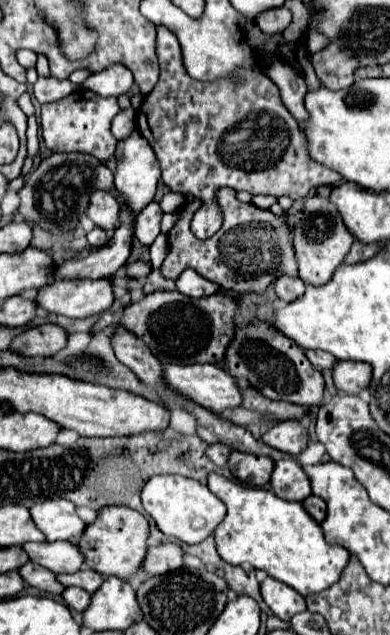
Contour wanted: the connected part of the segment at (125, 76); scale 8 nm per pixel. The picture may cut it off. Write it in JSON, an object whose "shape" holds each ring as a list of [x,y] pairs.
{"shape":[[[114,63],[110,67],[106,67],[104,71],[98,71],[94,75],[90,75],[86,81],[84,81],[84,87],[102,95],[102,97],[108,97],[108,95],[122,95],[130,89],[132,85],[132,73],[128,67],[124,67],[122,63]]]}

